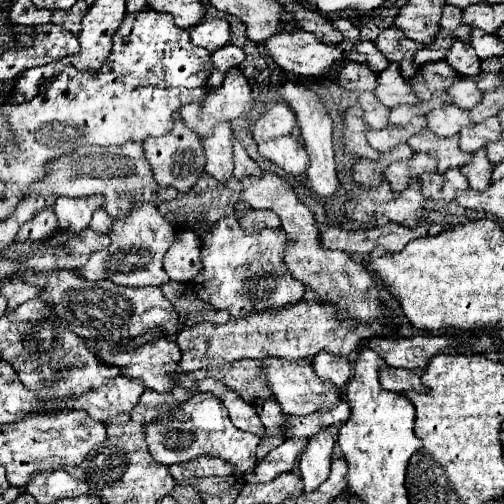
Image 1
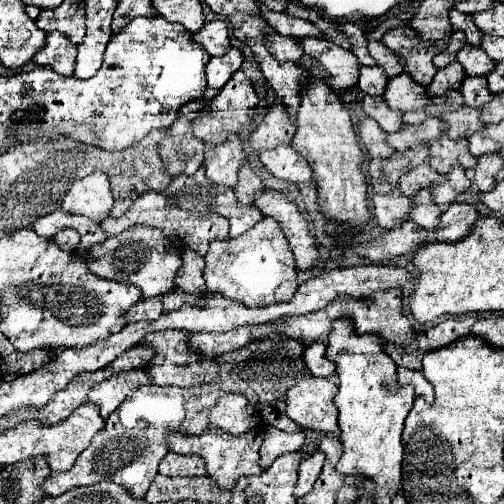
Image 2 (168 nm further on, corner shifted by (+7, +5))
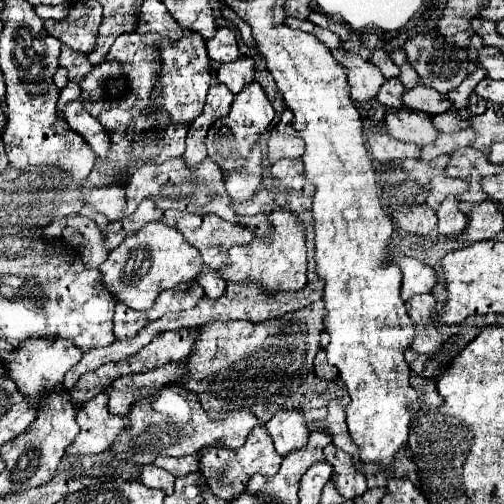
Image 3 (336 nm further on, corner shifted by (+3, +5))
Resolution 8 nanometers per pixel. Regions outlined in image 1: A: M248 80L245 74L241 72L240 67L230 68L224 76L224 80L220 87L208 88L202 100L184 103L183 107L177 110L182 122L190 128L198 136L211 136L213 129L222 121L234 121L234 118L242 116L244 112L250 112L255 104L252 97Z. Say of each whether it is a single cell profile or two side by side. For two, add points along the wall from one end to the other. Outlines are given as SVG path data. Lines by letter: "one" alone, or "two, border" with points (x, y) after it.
A: one

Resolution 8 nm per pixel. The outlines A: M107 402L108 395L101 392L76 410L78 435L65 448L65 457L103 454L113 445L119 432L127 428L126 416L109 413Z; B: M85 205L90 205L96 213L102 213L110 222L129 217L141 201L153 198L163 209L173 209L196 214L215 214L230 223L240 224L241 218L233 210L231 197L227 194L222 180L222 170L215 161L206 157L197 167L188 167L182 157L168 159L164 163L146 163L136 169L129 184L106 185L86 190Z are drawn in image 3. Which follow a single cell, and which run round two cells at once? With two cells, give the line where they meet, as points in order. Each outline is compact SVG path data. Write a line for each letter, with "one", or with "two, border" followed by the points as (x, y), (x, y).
A: one
B: two, border (124, 186), (125, 201), (124, 216)

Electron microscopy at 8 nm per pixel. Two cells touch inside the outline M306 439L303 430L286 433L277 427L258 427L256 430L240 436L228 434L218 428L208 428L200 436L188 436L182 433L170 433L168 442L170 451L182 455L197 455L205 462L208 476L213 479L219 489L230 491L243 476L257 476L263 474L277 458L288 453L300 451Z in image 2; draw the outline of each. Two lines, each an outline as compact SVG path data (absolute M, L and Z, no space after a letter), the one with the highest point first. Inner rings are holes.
M263 425L264 439L260 447L260 466L263 470L270 467L277 458L288 453L300 451L306 439L303 430L286 433L277 427Z
M261 426L240 436L230 435L218 428L208 428L200 436L188 436L182 433L168 435L170 451L199 456L205 462L208 476L217 483L219 489L225 491L233 489L238 479L243 476L263 474L263 467L260 466L260 447L263 439L264 430Z

